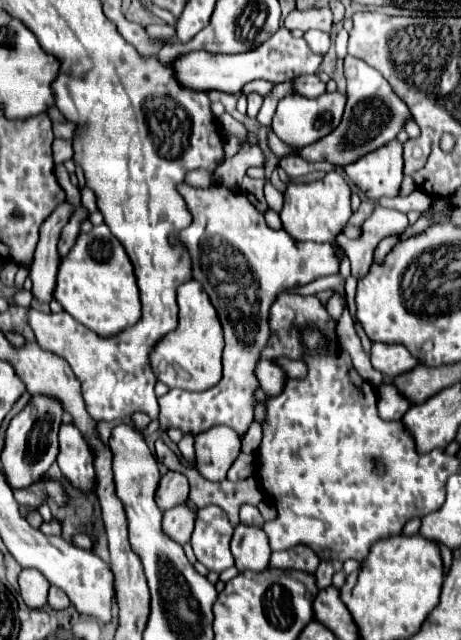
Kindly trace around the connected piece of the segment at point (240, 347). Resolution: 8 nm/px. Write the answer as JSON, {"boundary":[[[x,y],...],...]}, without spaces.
{"boundary":[[[187,183],[179,185],[179,193],[193,215],[193,223],[179,233],[177,241],[187,245],[193,263],[193,279],[207,291],[223,325],[223,379],[201,393],[171,389],[167,395],[159,397],[159,423],[163,431],[173,427],[181,429],[183,435],[199,435],[213,425],[229,425],[241,439],[253,423],[255,391],[259,389],[255,367],[271,337],[269,309],[273,301],[293,287],[335,275],[341,263],[339,251],[343,249],[315,241],[301,241],[297,247],[295,239],[283,229],[271,229],[263,213],[259,213],[243,193],[233,193],[219,185],[197,189]]]}

